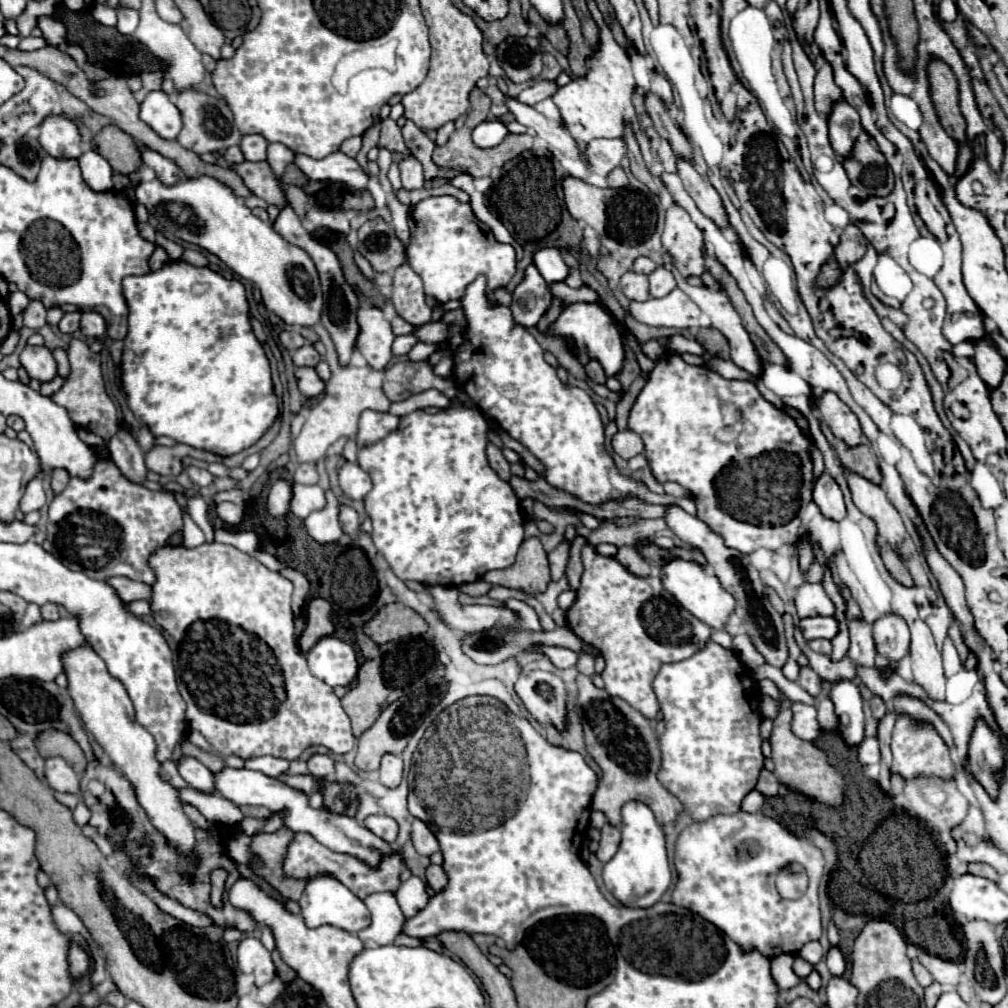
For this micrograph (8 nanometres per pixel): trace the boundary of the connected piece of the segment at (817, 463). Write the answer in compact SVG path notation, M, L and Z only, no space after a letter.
M809 440L809 446L812 456L814 480L817 480L817 478L819 478L819 476L825 471L823 456L812 440Z

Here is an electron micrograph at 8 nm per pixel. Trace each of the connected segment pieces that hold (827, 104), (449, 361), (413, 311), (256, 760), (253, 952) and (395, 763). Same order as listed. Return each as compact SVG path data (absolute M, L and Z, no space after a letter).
M825 62L819 70L817 70L817 76L815 76L815 108L821 112L821 114L829 114L831 112L831 106L843 98L843 92L841 88L835 84L835 78L833 78L833 70L831 70L831 64Z
M446 356L445 358L442 358L440 362L433 368L433 371L438 376L447 377L451 373L453 364L453 356Z
M409 262L401 264L393 272L393 296L391 302L397 314L413 326L423 324L423 320L431 320L433 308L425 302L425 292L421 278L413 272Z
M253 756L251 760L245 762L245 766L247 766L249 770L259 770L259 772L275 778L275 776L287 772L289 762L283 760L283 758L279 760L279 758L275 758L275 756Z
M243 938L239 942L237 962L239 962L241 972L255 976L257 986L267 984L277 976L271 954L267 952L267 948L257 938Z
M385 754L383 760L381 760L381 768L379 768L379 782L389 786L389 788L395 788L395 786L399 786L401 778L403 778L403 760L401 760L401 756Z

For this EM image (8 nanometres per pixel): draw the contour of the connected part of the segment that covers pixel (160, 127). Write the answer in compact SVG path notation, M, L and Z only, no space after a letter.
M163 90L147 94L141 102L139 118L165 140L175 140L181 130L181 114Z

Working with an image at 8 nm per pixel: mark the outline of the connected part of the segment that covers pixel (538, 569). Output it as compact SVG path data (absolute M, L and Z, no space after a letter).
M529 538L521 544L513 566L503 570L489 570L483 580L493 586L499 584L507 588L517 588L527 594L545 592L551 582L547 552L537 538Z

